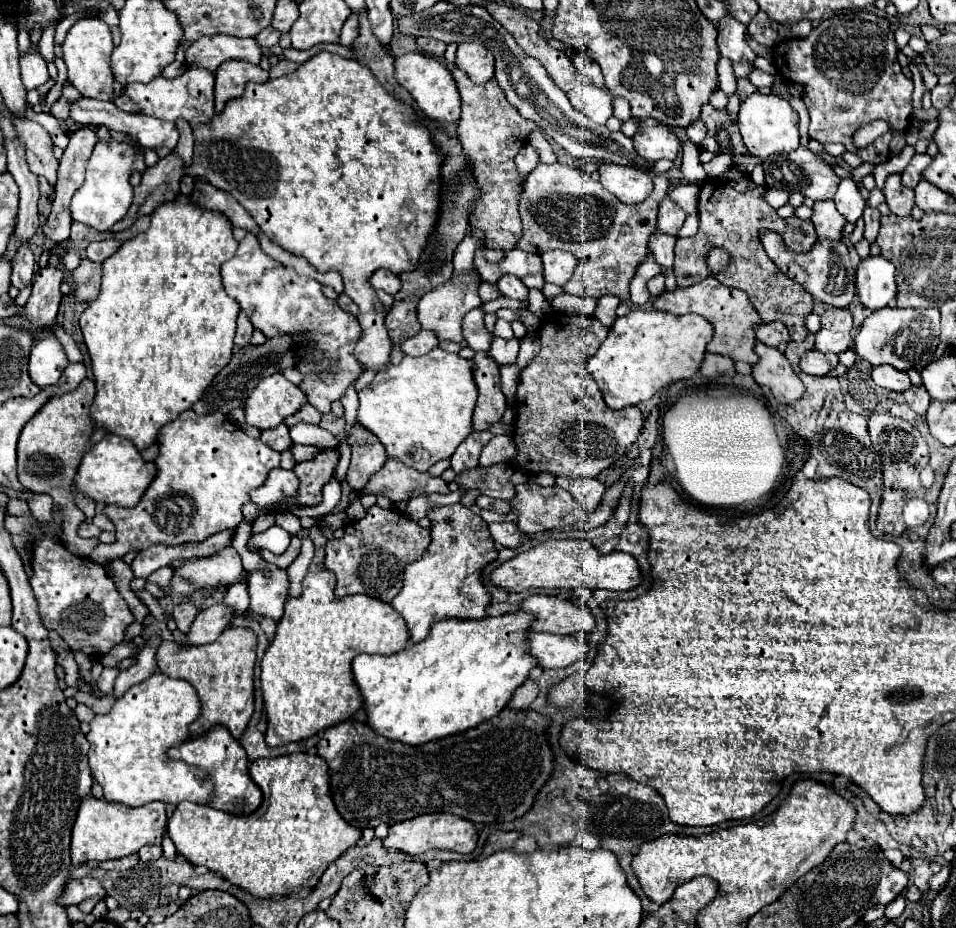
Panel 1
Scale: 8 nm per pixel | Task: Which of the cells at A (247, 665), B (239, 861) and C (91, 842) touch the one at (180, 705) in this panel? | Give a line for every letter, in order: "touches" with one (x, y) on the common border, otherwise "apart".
A: touches (195, 692)
B: touches (191, 802)
C: touches (132, 806)

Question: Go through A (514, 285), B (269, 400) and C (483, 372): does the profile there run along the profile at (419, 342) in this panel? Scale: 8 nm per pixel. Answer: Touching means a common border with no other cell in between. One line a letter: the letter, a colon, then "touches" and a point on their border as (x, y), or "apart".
A: apart
B: apart
C: apart

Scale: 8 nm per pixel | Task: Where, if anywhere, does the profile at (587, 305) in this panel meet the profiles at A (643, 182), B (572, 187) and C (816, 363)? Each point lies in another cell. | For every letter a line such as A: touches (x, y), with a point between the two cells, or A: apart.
A: apart
B: touches (580, 296)
C: apart

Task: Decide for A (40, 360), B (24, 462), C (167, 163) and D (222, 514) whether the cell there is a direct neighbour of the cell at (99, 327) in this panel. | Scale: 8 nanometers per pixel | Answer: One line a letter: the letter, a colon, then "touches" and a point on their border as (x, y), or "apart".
A: apart
B: touches (91, 405)
C: touches (163, 204)
D: touches (169, 421)

